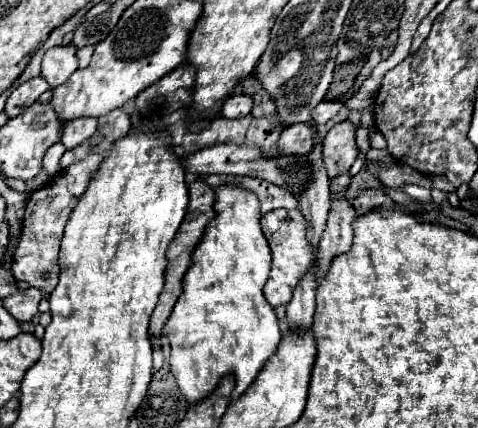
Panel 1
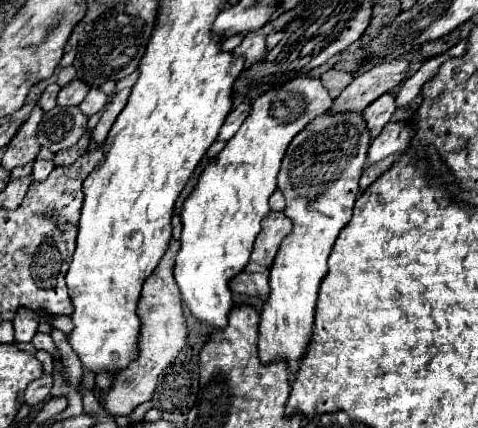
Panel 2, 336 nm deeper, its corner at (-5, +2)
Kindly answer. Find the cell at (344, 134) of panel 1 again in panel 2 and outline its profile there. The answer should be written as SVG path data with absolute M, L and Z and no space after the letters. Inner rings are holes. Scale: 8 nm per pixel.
M383 94L379 96L373 104L369 104L365 108L365 122L369 124L369 132L371 132L371 138L379 136L379 132L383 130L383 126L391 120L393 112L397 110L397 104L395 104L395 94Z

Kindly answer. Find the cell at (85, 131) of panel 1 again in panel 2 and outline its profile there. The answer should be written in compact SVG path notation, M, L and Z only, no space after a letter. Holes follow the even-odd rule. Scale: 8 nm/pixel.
M91 88L89 94L85 96L85 100L79 104L79 108L81 108L83 114L93 116L93 114L97 114L97 112L107 104L107 98L109 98L109 96L107 96L105 92L101 92L99 88Z

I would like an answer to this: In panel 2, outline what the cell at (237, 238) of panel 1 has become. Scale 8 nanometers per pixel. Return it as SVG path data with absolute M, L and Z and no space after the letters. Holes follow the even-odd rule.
M299 76L281 88L269 90L255 98L251 102L251 112L247 120L241 124L237 134L225 144L225 148L219 152L215 160L211 160L199 180L193 192L187 196L183 210L181 210L181 250L175 260L175 282L181 288L181 296L185 306L193 312L193 316L211 328L225 328L227 314L231 312L231 290L229 280L239 274L253 250L253 242L257 234L261 232L261 220L269 214L269 196L277 188L277 174L281 168L281 160L285 156L285 150L289 148L293 136L301 132L309 122L313 122L319 114L325 114L331 110L331 96L321 84L319 78L311 76Z

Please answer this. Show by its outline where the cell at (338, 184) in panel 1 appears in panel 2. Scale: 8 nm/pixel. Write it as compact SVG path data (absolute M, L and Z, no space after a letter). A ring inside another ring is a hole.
M389 122L381 130L381 134L371 142L367 164L379 162L389 154L405 152L409 146L409 122Z

